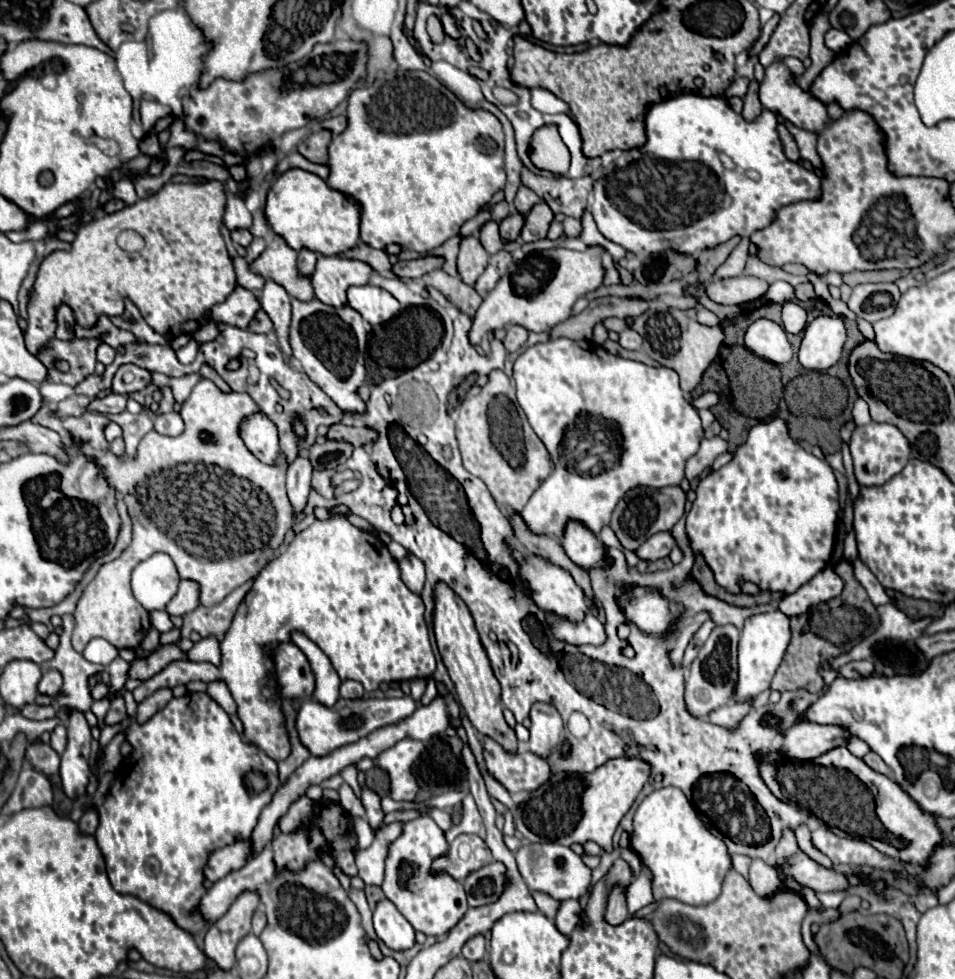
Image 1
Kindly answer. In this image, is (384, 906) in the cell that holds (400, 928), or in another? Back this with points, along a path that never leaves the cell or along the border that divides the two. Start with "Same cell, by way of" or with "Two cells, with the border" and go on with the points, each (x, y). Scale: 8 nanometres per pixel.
Same cell, by way of (391, 918)

